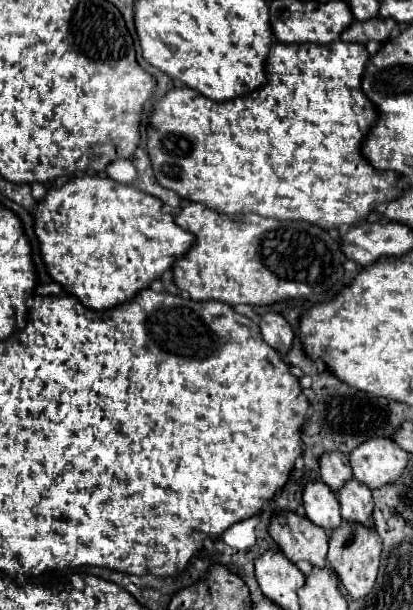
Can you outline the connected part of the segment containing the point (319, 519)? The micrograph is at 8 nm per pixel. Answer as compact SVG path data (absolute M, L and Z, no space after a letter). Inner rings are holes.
M309 481L303 487L303 507L305 515L325 531L331 531L341 523L339 501L335 493L323 481Z

